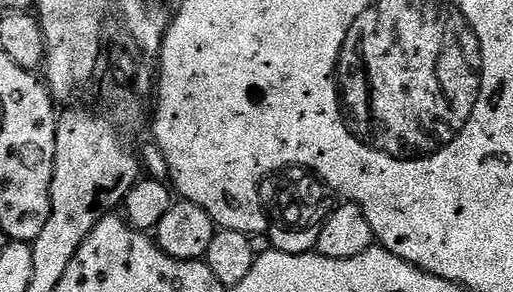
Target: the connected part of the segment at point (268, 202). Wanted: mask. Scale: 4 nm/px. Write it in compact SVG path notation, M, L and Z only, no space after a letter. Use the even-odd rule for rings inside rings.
M301 168L270 175L261 188L262 205L268 219L269 245L285 254L308 254L317 247L320 228L332 209L332 191L321 178Z

